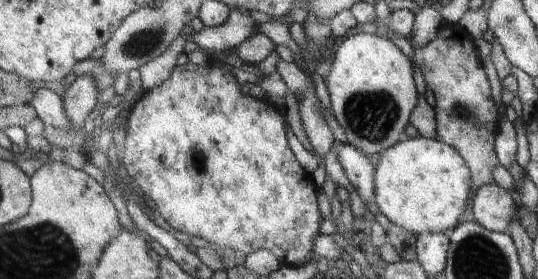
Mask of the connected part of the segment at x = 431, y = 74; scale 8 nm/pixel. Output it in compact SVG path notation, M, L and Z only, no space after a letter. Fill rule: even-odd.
M460 24L446 25L441 29L440 35L427 46L415 47L413 61L425 73L429 87L434 91L437 99L435 106L439 121L439 134L437 139L454 146L466 159L473 173L473 195L468 201L468 207L462 215L462 222L475 220L473 201L478 189L487 185L496 184L495 169L501 164L496 153L498 137L498 111L496 99L492 95L492 83L488 73L484 71L482 59L478 55L474 38ZM466 113L490 113L490 123L482 125L478 119L472 119Z

